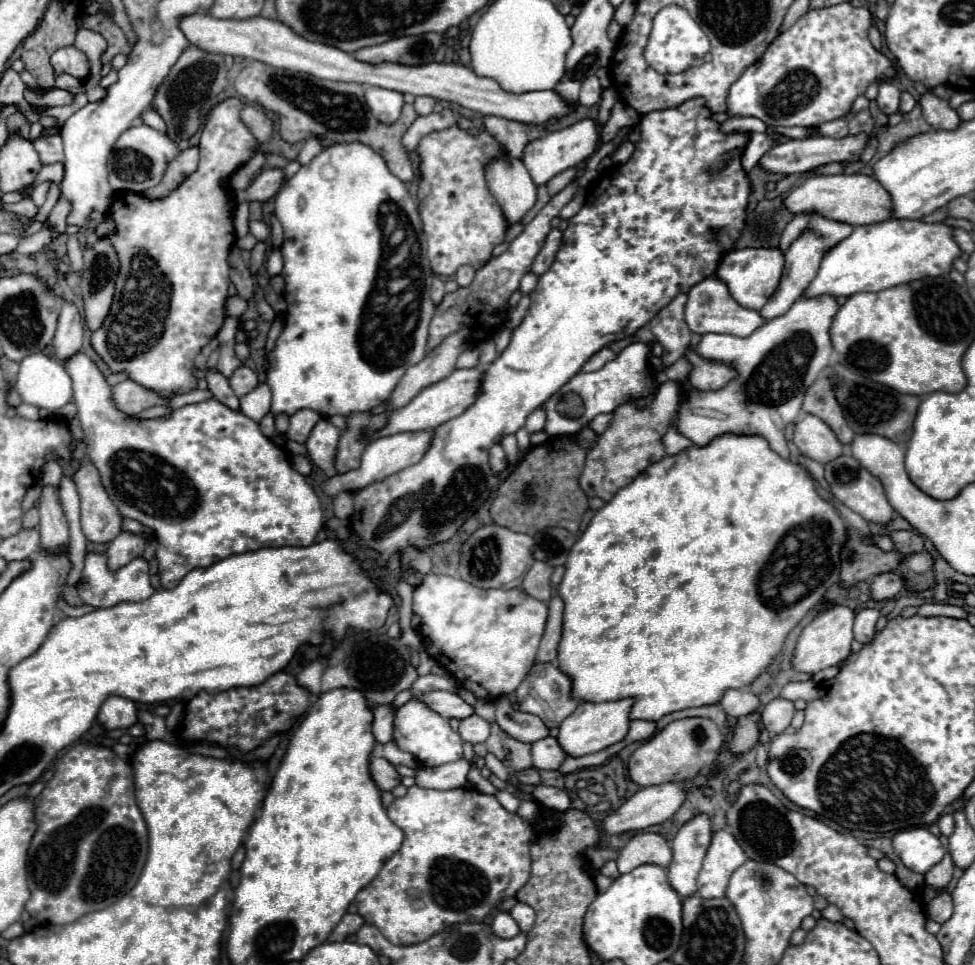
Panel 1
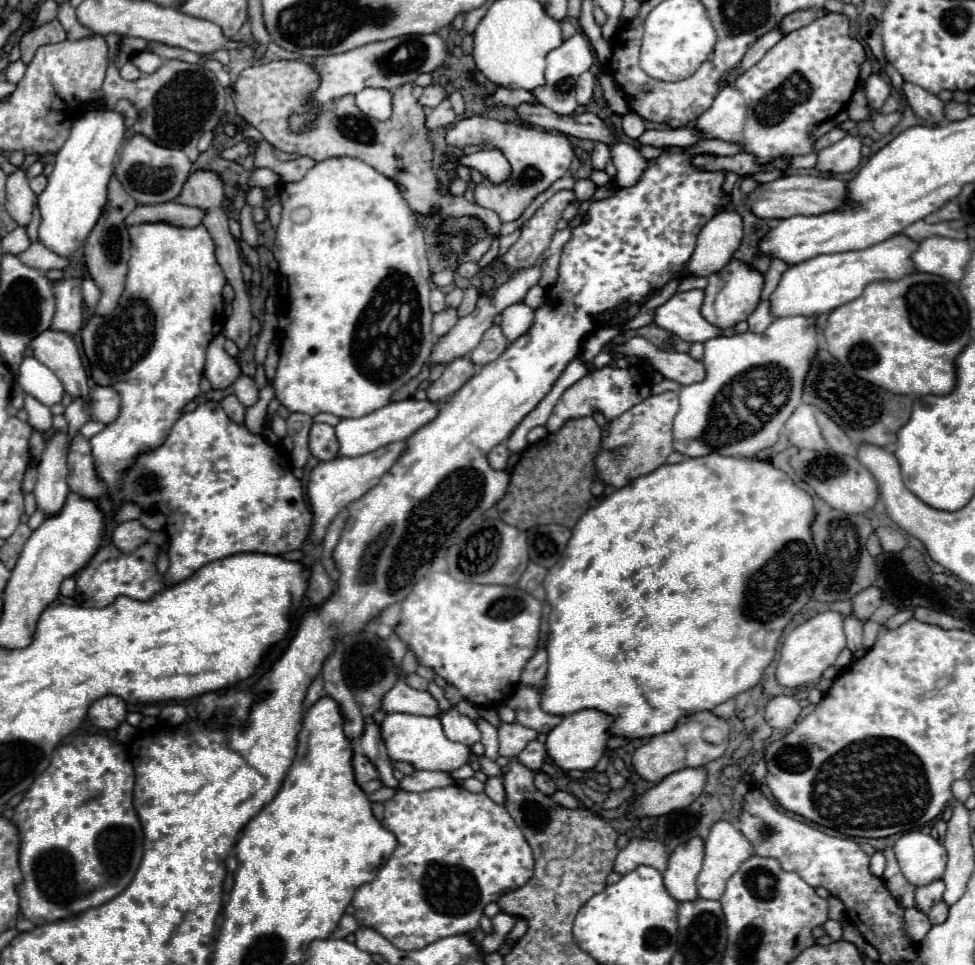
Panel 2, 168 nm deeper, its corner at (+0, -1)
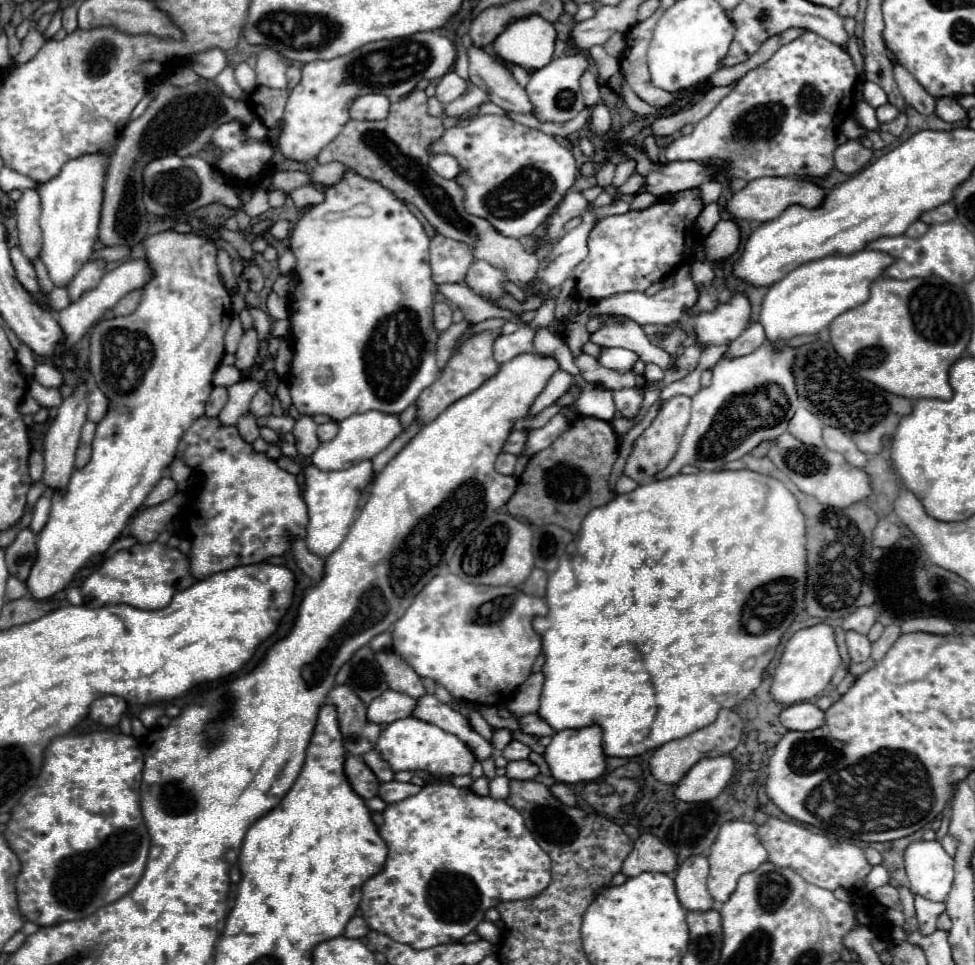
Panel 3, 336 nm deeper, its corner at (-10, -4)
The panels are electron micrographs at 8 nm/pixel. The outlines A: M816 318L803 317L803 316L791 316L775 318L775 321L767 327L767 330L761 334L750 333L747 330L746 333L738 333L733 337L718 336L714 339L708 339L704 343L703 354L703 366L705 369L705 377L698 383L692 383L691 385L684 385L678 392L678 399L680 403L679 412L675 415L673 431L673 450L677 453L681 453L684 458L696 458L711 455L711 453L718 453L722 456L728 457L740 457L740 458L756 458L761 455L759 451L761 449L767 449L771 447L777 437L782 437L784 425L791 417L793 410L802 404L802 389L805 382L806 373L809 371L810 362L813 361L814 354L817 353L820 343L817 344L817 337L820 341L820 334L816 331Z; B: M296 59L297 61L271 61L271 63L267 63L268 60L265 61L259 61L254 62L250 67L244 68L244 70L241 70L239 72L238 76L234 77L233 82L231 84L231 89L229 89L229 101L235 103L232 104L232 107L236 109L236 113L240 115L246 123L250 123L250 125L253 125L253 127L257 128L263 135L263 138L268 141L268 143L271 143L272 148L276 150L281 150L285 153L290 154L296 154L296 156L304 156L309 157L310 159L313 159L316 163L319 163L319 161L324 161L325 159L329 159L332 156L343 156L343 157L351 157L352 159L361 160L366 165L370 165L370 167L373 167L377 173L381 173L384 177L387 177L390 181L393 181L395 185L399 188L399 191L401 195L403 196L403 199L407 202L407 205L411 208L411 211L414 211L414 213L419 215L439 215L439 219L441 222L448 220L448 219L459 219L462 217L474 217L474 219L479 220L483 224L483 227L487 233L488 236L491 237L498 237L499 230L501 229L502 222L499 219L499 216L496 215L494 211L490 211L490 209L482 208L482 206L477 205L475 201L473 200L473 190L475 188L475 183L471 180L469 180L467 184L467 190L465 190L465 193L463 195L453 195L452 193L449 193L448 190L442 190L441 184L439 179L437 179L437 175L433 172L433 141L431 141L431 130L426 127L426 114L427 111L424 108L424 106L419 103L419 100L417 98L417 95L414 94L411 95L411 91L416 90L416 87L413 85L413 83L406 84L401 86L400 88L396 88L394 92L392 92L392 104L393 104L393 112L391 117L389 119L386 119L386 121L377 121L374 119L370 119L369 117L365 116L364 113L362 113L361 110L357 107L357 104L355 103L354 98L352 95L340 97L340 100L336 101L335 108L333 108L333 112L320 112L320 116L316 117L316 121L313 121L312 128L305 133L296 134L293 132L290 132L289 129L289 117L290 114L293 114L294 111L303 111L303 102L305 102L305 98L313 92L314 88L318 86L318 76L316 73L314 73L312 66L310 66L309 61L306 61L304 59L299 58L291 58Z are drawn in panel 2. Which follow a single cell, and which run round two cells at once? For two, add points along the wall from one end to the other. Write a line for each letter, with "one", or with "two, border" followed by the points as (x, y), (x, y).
A: one
B: one

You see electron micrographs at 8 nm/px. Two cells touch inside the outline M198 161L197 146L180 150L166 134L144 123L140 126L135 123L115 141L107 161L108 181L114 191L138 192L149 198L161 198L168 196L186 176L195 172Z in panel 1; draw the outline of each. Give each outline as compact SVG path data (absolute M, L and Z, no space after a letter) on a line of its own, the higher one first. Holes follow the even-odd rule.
M136 123L133 124L132 128L125 130L125 132L118 137L118 140L115 141L113 151L110 157L108 157L107 169L110 188L113 188L114 191L130 191L141 194L142 192L150 190L150 188L158 186L159 183L161 183L164 172L166 172L169 161L173 160L173 157L176 157L179 152L180 148L177 143L169 139L166 134L151 128L144 123L140 126Z
M189 146L184 150L180 150L173 160L169 161L169 165L164 172L161 183L150 190L142 192L144 196L149 198L161 198L168 196L173 189L177 188L181 181L195 172L199 161L199 151L197 146Z

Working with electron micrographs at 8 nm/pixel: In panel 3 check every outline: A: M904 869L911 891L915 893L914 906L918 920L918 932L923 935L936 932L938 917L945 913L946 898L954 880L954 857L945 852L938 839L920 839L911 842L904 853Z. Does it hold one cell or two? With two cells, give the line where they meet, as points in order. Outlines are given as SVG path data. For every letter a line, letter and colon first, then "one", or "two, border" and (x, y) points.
A: two, border (915, 895), (922, 895), (935, 901), (945, 901)

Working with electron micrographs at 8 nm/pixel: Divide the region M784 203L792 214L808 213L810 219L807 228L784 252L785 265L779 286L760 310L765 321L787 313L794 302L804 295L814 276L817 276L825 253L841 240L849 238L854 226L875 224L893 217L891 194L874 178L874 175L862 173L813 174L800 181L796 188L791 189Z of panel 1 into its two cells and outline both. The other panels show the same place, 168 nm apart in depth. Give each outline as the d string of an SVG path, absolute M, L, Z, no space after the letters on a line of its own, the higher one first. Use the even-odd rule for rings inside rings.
M862 173L813 174L800 181L796 188L791 189L784 203L787 210L794 215L817 213L837 222L845 222L850 226L875 224L893 217L891 194L874 178L874 175Z
M817 213L810 215L807 228L803 230L803 233L784 252L785 265L779 286L775 293L769 297L767 304L760 310L761 316L765 318L765 321L777 318L777 316L781 316L789 311L794 302L804 295L809 284L813 282L814 276L817 276L825 253L829 252L836 244L839 244L841 240L849 238L853 230L854 226L850 226L845 222L837 222L837 220L825 218L825 216Z

